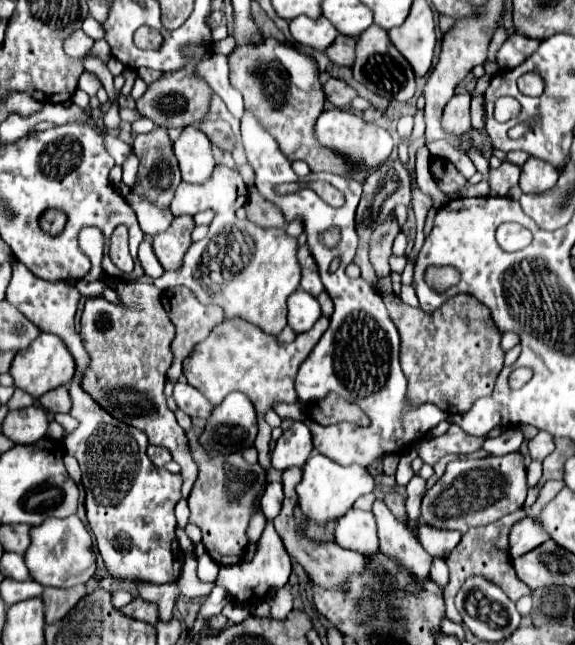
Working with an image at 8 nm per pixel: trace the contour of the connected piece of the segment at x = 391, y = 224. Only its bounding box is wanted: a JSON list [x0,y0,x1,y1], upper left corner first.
[369,211,401,277]

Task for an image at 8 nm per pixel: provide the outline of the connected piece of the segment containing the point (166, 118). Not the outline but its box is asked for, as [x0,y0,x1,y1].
[135,47,211,127]

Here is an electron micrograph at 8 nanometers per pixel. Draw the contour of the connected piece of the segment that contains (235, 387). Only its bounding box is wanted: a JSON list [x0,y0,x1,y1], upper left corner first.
[183,317,329,469]

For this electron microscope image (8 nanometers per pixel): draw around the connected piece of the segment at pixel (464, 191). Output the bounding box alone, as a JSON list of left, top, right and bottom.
[431,159,489,197]

